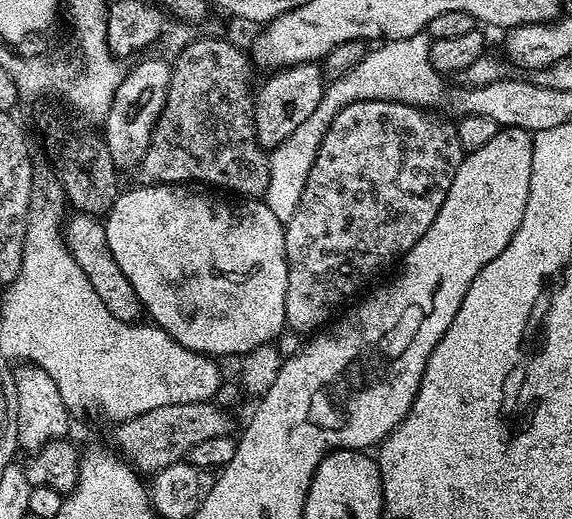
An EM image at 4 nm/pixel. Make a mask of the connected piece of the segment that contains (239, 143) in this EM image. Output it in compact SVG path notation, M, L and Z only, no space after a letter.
M193 40L172 61L167 102L139 165L145 184L208 186L237 198L264 197L269 158L255 134L254 65L245 56L225 40Z

